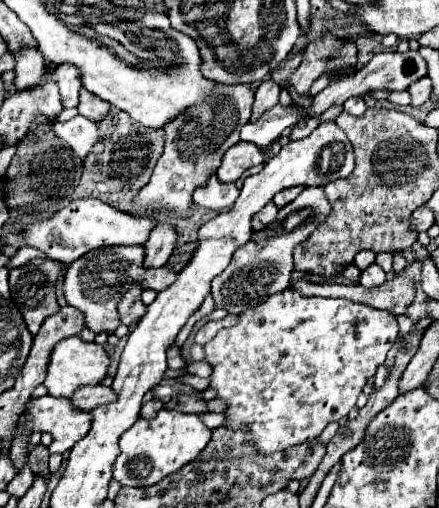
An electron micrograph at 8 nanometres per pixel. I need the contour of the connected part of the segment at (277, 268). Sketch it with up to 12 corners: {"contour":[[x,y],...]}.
{"contour":[[306,188],[212,280],[230,314],[290,286],[294,246],[328,216]]}

